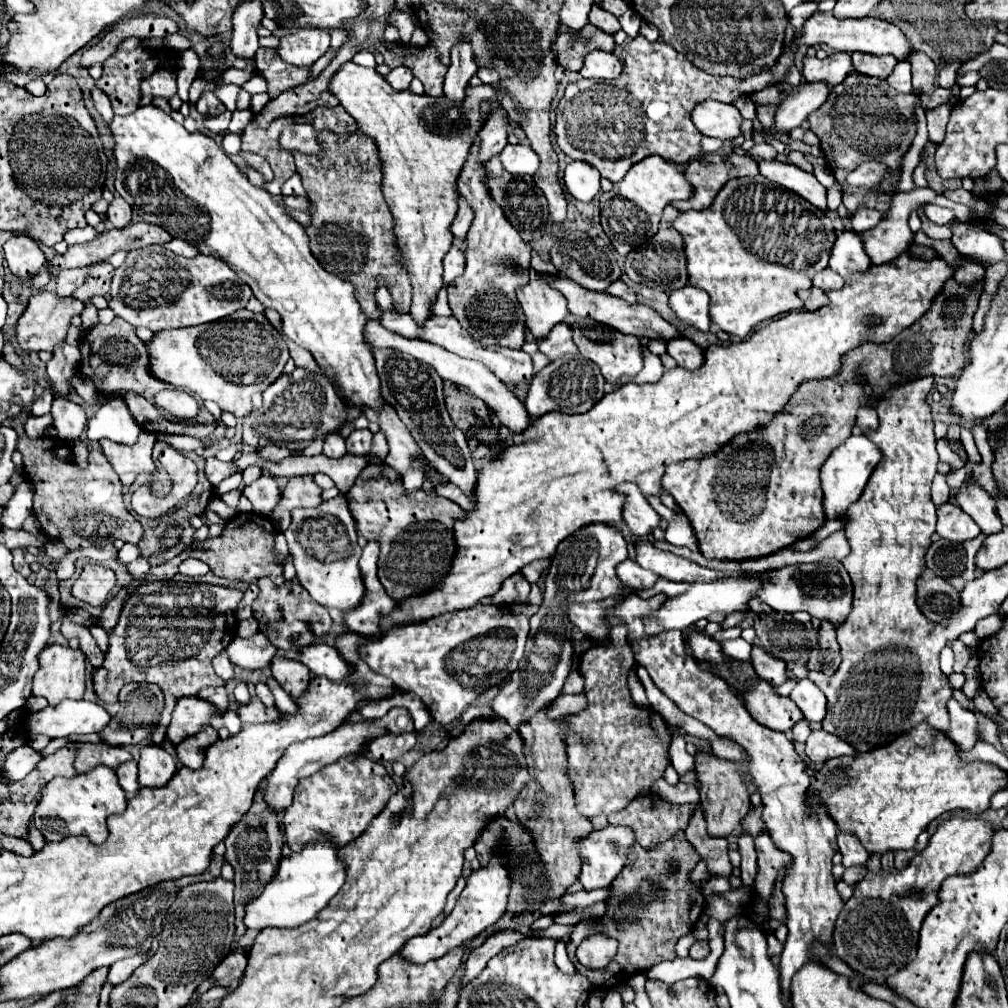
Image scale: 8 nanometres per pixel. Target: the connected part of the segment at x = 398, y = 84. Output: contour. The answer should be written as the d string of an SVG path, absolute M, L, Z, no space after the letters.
M397 67L397 69L391 69L385 75L385 79L395 91L405 91L405 89L409 89L413 75L411 75L411 71L407 67Z

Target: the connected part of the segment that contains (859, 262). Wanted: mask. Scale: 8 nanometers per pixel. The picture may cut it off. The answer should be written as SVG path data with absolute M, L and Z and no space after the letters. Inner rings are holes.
M843 231L837 235L833 249L831 249L831 259L829 267L839 273L841 277L847 277L851 273L861 273L867 271L871 265L871 259L863 251L863 241L859 235L851 231Z

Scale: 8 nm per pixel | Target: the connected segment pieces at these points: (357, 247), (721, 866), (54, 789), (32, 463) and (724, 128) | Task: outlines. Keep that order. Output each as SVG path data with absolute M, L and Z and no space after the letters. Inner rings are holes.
M321 131L319 141L323 141L321 145L325 145L319 155L321 161L313 159L313 163L311 163L309 155L297 153L297 151L293 155L297 171L303 177L303 187L307 191L307 197L309 197L311 205L315 207L315 211L311 213L311 223L305 229L311 239L311 251L315 255L315 259L321 263L321 267L325 271L329 271L345 281L355 283L355 295L357 295L361 311L365 313L367 319L381 319L381 311L375 301L375 291L379 287L389 289L399 313L407 313L409 303L411 303L411 287L409 287L407 271L399 263L399 249L395 247L393 215L381 195L381 163L377 159L377 145L373 143L373 139L369 139L361 131L357 131L349 137L339 137L339 135L331 137L331 133Z
M701 807L693 813L685 837L707 863L707 871L711 877L731 877L733 867L729 861L729 843L721 839L711 839L705 833L705 819L701 815Z
M95 767L87 773L75 775L71 779L57 777L49 781L37 803L33 823L43 833L47 841L61 841L71 835L87 835L93 843L103 843L107 839L107 817L119 815L127 809L125 791L117 783L117 775L109 767Z
M21 435L17 449L23 455L25 479L33 485L33 513L41 525L41 531L49 539L61 541L69 551L85 549L91 545L103 545L107 539L121 539L125 543L139 543L143 537L141 523L127 511L121 495L119 475L109 467L99 447L89 449L89 465L83 469L65 441L59 437L31 439Z
M713 99L701 101L691 113L693 125L705 137L717 139L735 139L739 135L739 125L743 117L733 105L719 103Z

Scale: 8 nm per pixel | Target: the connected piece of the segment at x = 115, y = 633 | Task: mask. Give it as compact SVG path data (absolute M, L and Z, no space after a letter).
M177 585L177 587L163 587L159 593L143 593L145 587L139 587L137 593L133 593L119 617L119 625L109 633L109 653L105 657L105 663L95 669L93 673L93 687L97 699L103 703L117 701L117 695L123 685L127 683L155 683L165 695L165 713L161 719L169 717L177 699L185 695L197 695L203 687L221 687L225 681L215 675L211 667L211 659L219 655L235 637L237 621L233 617L233 609L241 601L243 593L237 589L217 587L217 585Z

